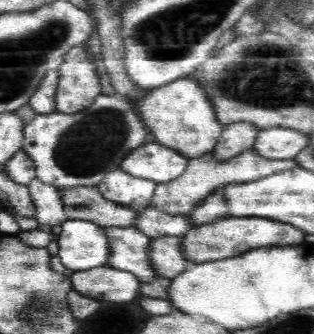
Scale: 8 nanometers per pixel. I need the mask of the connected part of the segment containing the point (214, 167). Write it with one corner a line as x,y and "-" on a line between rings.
254,149
243,151
226,162
220,162
212,157
212,151
209,151
202,157
192,158
180,177
166,183
157,183
151,205
160,211
172,215
182,214
186,217
206,195
212,195
212,191
216,191
226,183
250,183
252,180
262,179
276,172
288,171
296,166
295,159
268,159

